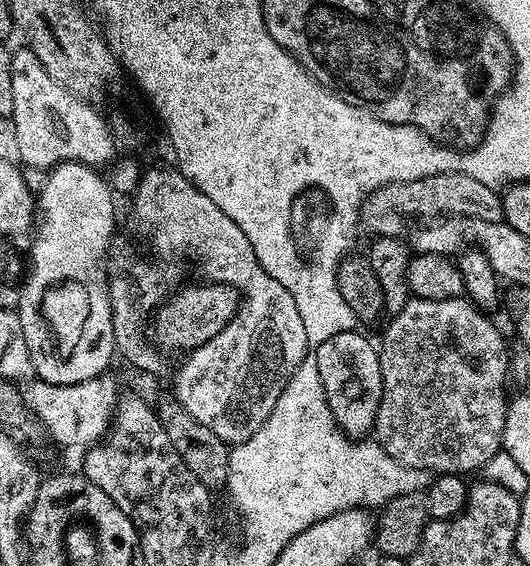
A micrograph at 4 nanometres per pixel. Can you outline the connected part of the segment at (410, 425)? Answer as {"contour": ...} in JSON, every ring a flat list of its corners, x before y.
{"contour":[[414,296,407,299,405,308,397,312,390,319,387,331,383,334,383,346,378,347,379,363,381,364,381,380,383,381,384,405,379,407,375,417,373,431,374,441,393,460,397,460,402,466,417,468,418,470,430,470,439,476,467,476,470,470,482,471,489,460,493,460,495,454,503,450,503,429,506,424,509,393,507,394,507,374,509,378,509,354,507,358,507,342,503,334,490,322,486,313,475,309,474,304,466,297,450,298,449,300,425,300]]}

